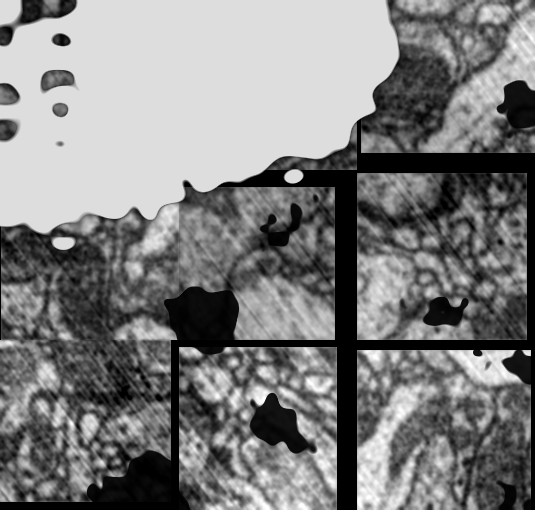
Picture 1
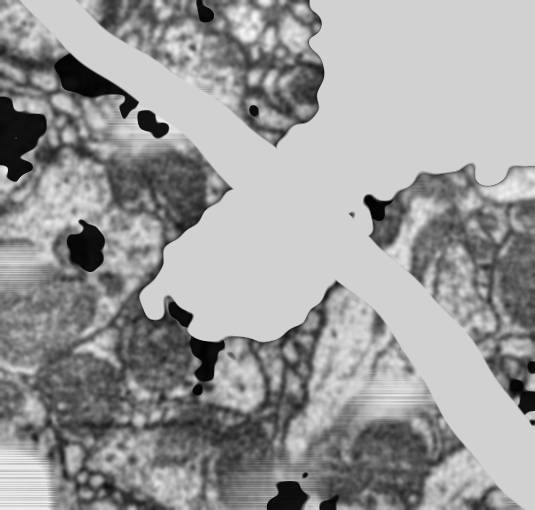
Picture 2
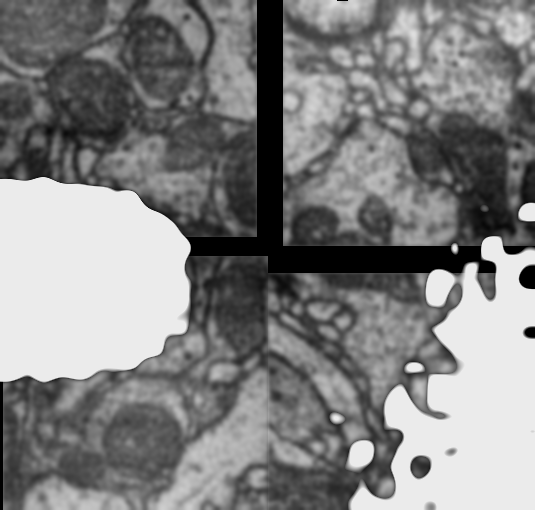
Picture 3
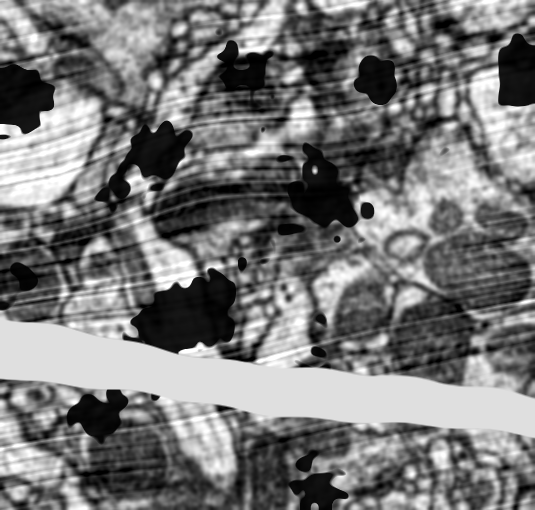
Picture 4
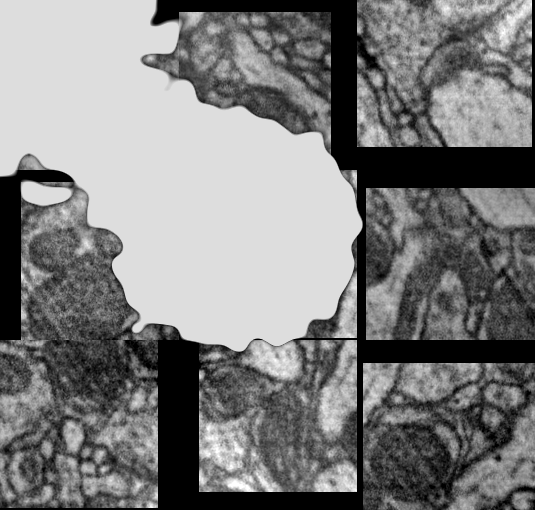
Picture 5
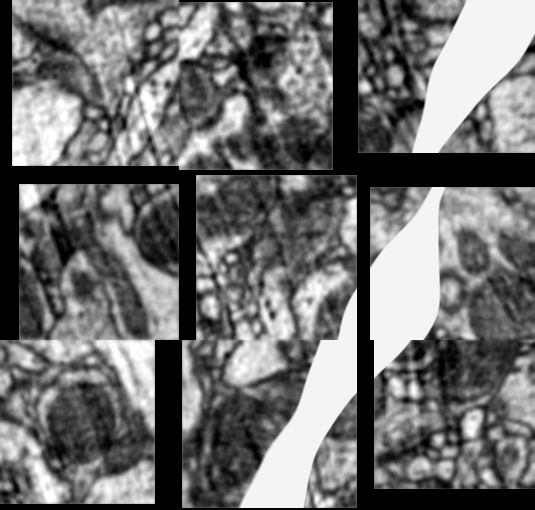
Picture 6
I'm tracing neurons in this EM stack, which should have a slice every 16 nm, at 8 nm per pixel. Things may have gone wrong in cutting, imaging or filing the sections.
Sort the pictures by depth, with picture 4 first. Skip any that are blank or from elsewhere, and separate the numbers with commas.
4, 6, 5, 2, 1, 3

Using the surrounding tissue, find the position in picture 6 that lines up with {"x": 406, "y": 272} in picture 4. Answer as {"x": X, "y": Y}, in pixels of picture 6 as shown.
{"x": 451, "y": 326}

